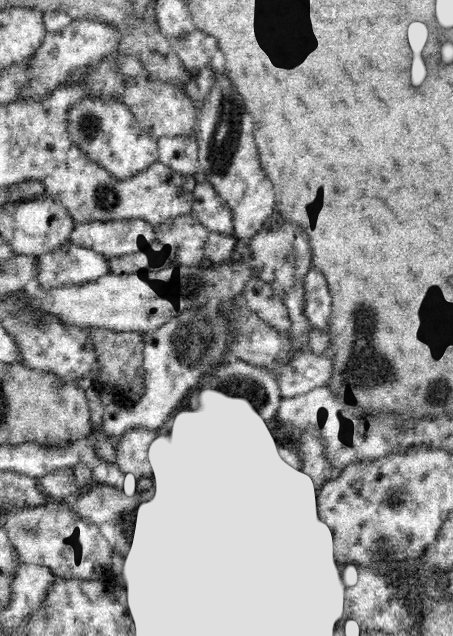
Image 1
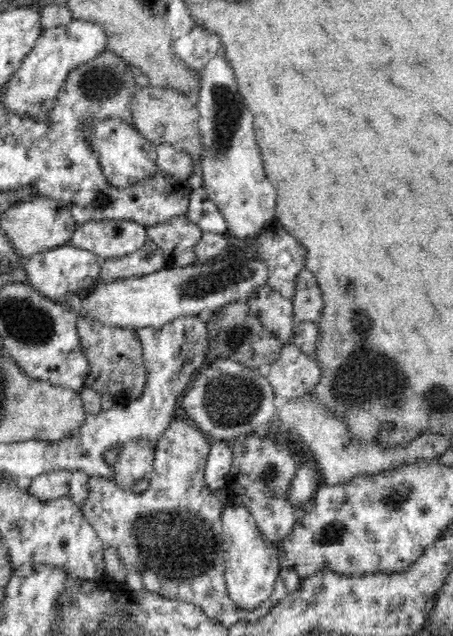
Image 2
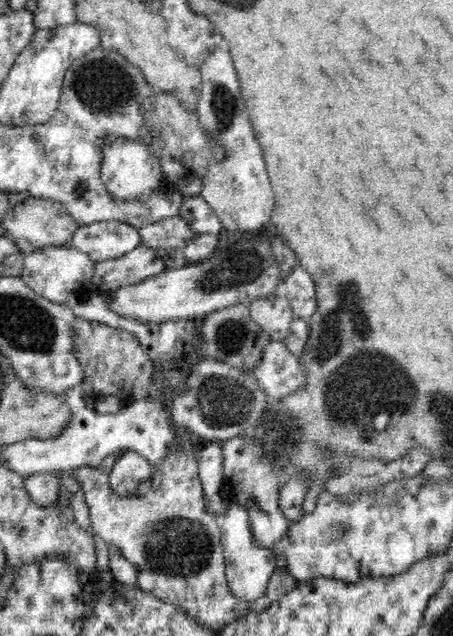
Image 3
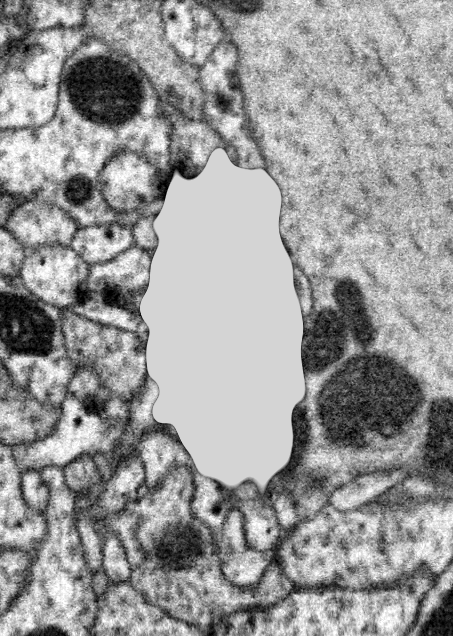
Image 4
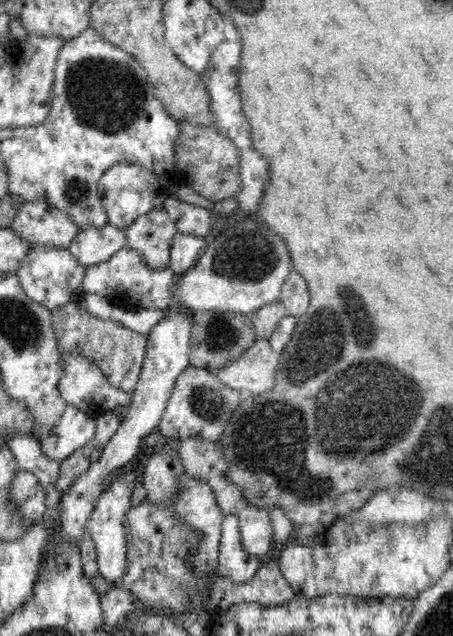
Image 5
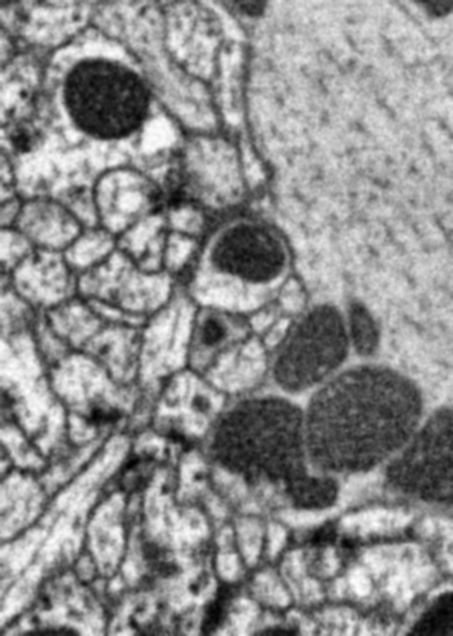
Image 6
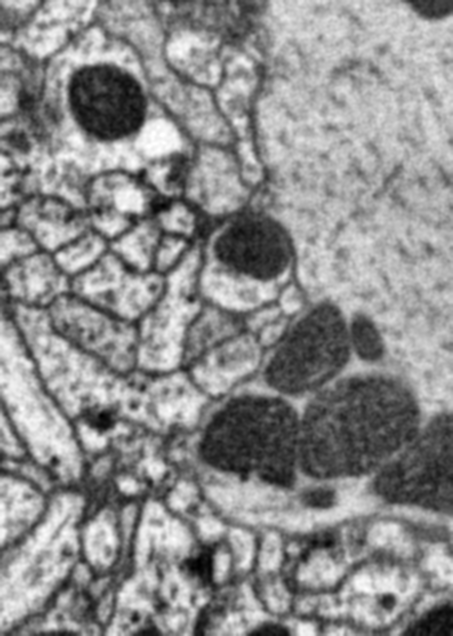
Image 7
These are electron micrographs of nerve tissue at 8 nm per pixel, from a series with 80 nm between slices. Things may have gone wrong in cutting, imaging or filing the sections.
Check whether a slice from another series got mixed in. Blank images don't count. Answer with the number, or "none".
none

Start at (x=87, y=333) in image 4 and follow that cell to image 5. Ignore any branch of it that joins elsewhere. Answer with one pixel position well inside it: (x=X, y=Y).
(x=119, y=353)

